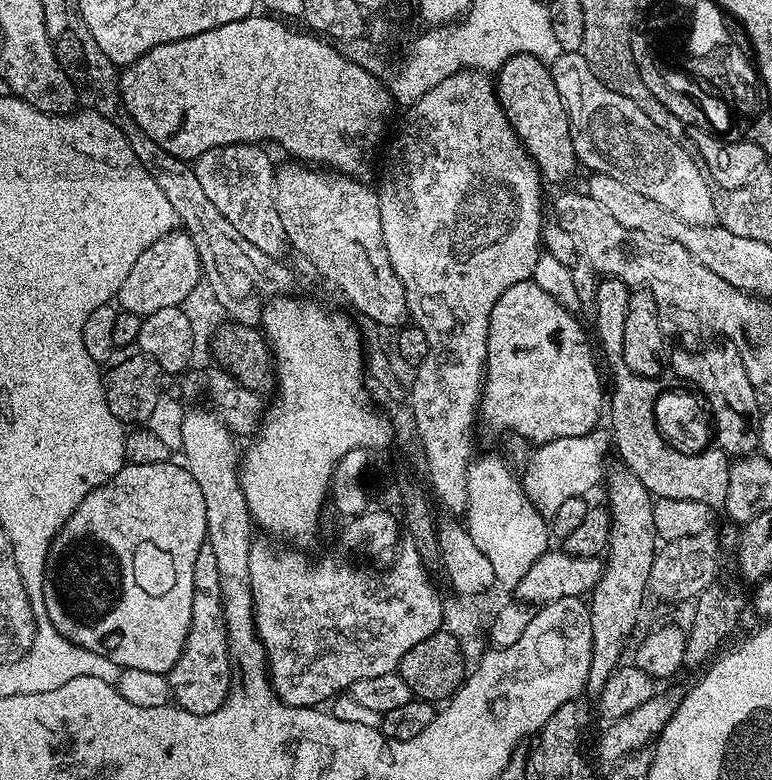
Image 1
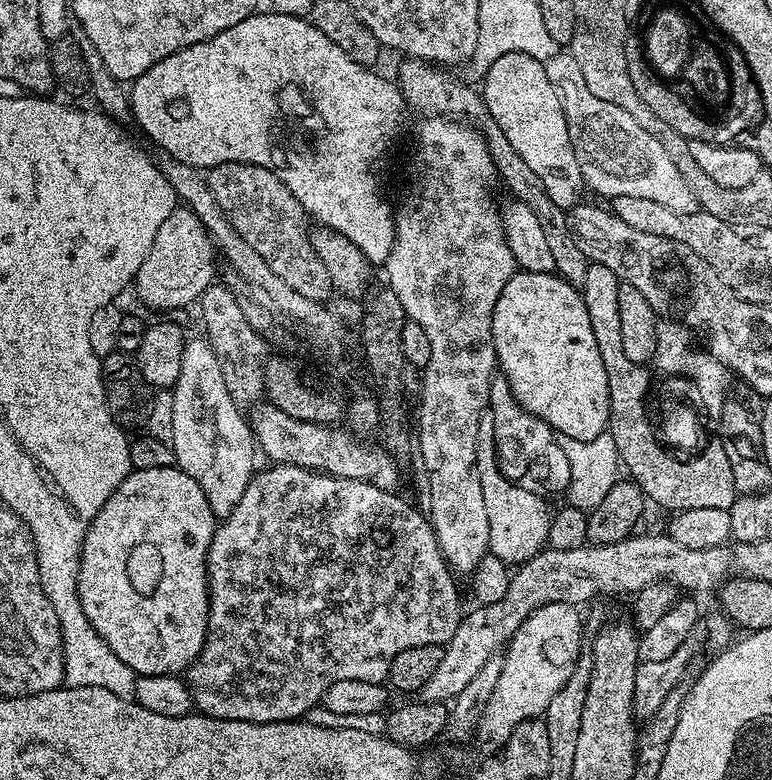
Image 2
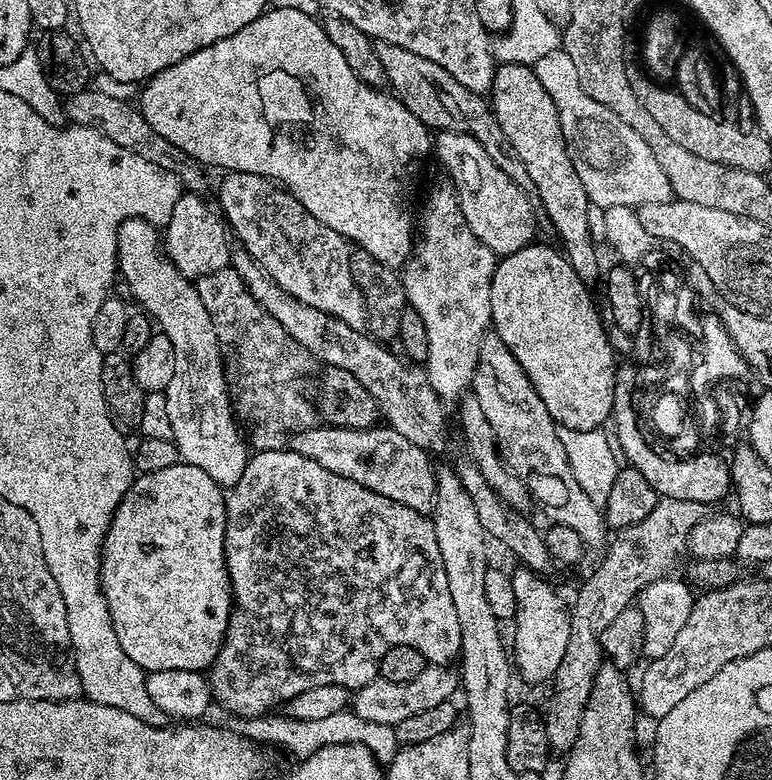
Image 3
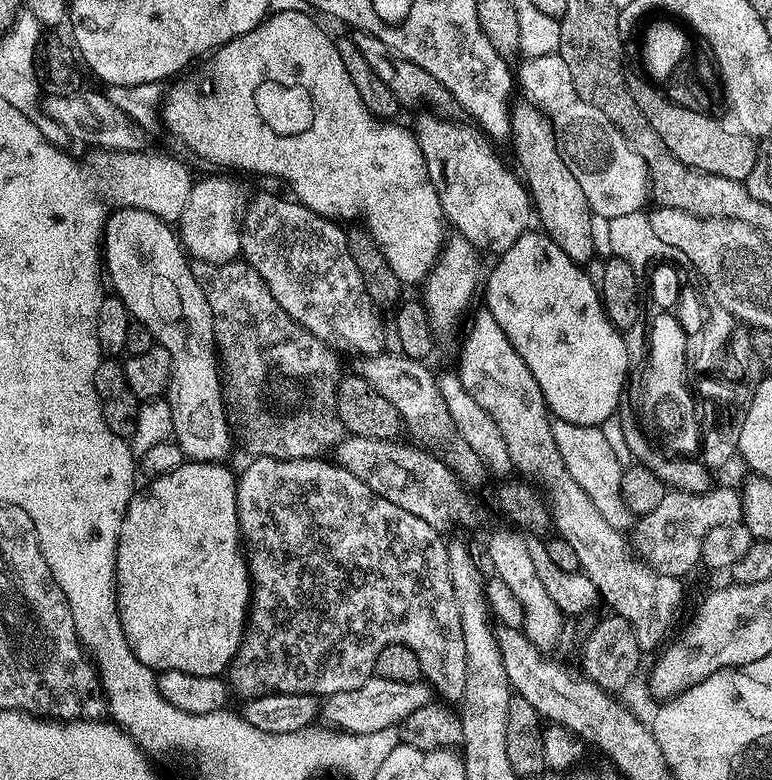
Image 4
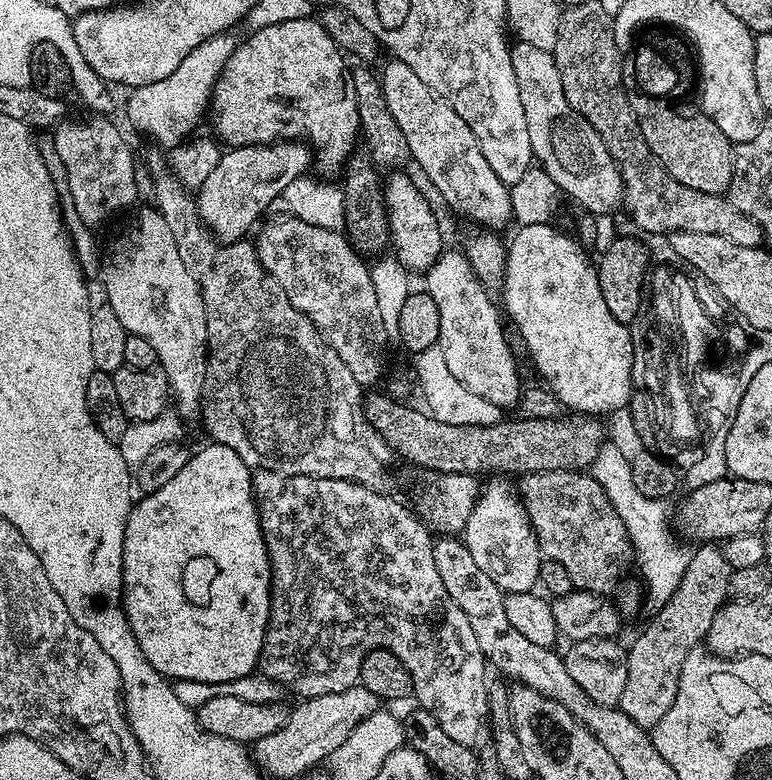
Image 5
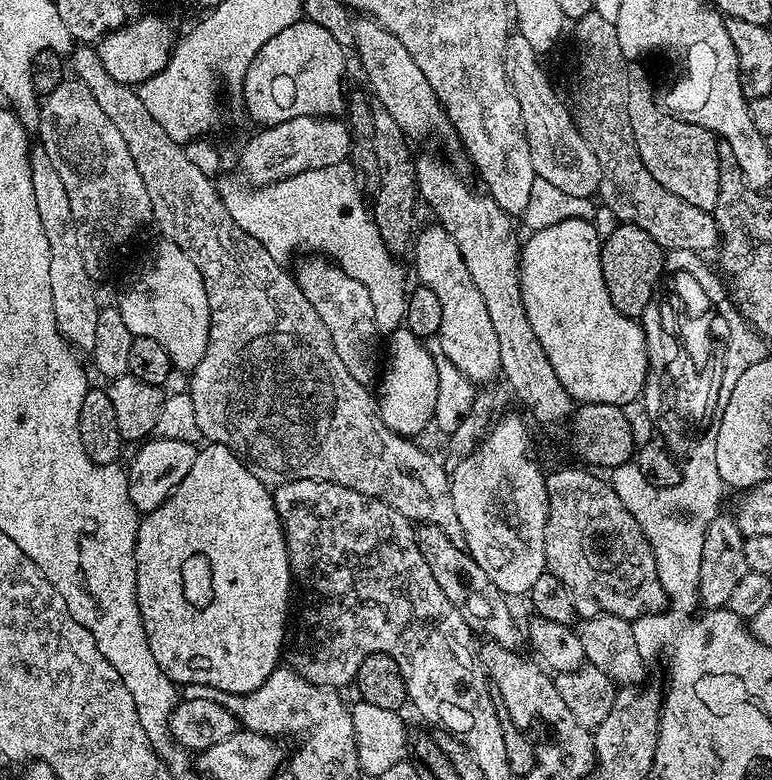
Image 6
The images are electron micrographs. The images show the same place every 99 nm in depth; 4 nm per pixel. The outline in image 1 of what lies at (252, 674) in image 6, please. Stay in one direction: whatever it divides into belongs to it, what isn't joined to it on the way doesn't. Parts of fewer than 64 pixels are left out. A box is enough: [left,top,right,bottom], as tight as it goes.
[44,462,208,674]

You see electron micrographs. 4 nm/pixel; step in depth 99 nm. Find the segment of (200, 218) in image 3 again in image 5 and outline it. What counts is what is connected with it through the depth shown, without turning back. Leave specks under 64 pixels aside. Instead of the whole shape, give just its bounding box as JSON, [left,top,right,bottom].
[195,140,314,242]

